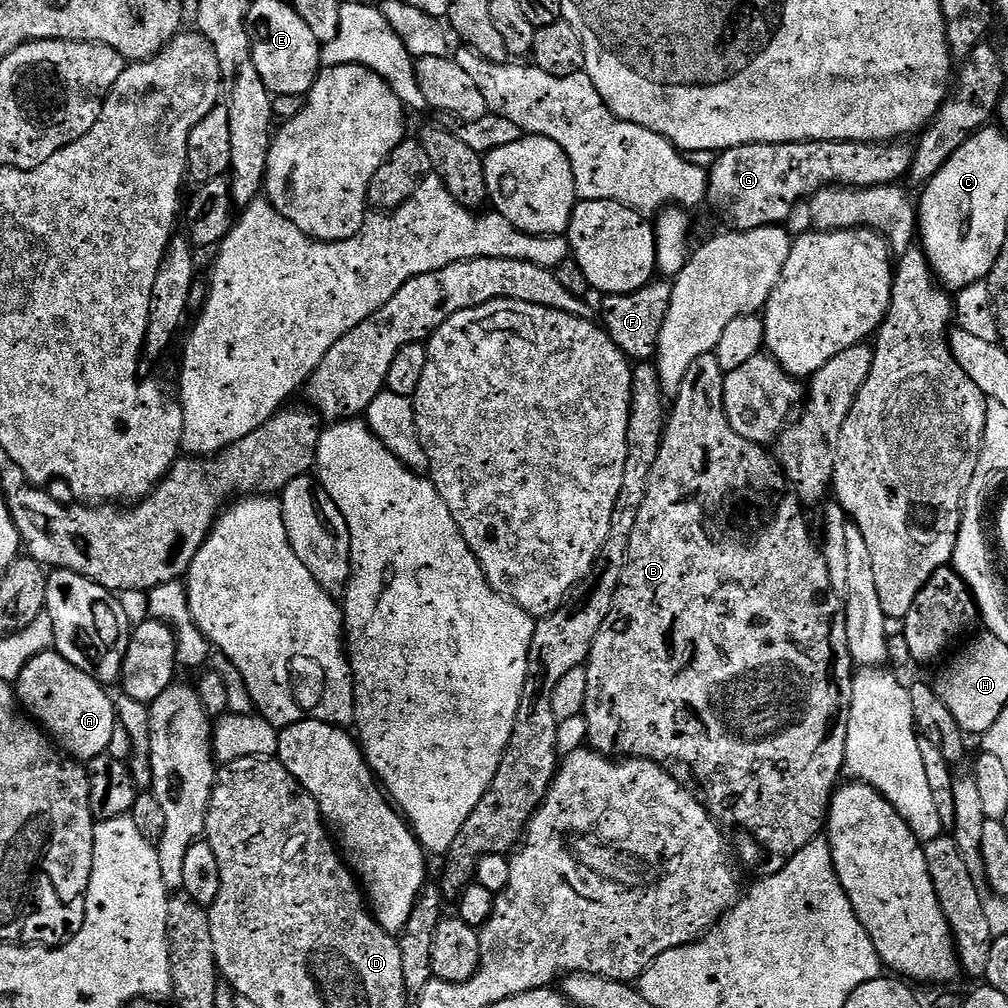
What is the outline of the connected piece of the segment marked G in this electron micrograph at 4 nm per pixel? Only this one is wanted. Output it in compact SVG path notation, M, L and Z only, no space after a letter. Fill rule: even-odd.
M809 140L803 144L743 144L728 148L715 157L708 173L707 203L728 223L729 229L749 232L759 228L780 226L787 221L794 206L807 201L823 188L877 188L887 184L899 185L900 179L912 170L914 148L908 142L855 144L849 140Z

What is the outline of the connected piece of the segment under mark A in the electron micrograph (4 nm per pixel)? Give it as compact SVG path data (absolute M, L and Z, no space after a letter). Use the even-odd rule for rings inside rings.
M56 650L38 654L22 670L14 687L21 708L72 759L91 762L107 753L118 723L116 704L108 697L109 689L90 674L78 670L67 655Z

